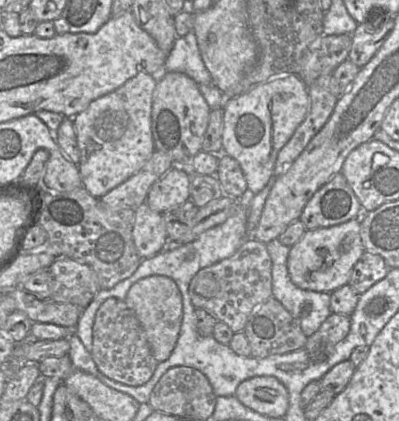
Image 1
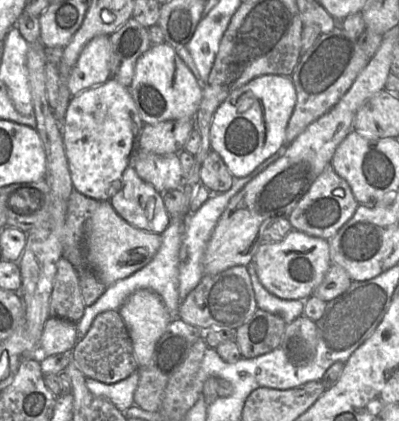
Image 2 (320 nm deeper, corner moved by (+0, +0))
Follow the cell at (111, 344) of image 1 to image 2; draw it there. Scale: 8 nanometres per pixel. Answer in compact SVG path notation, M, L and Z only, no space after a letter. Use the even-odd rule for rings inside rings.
M109 310L99 314L87 334L79 339L72 350L72 362L86 378L106 384L126 379L140 368L135 359L126 324L119 311Z

